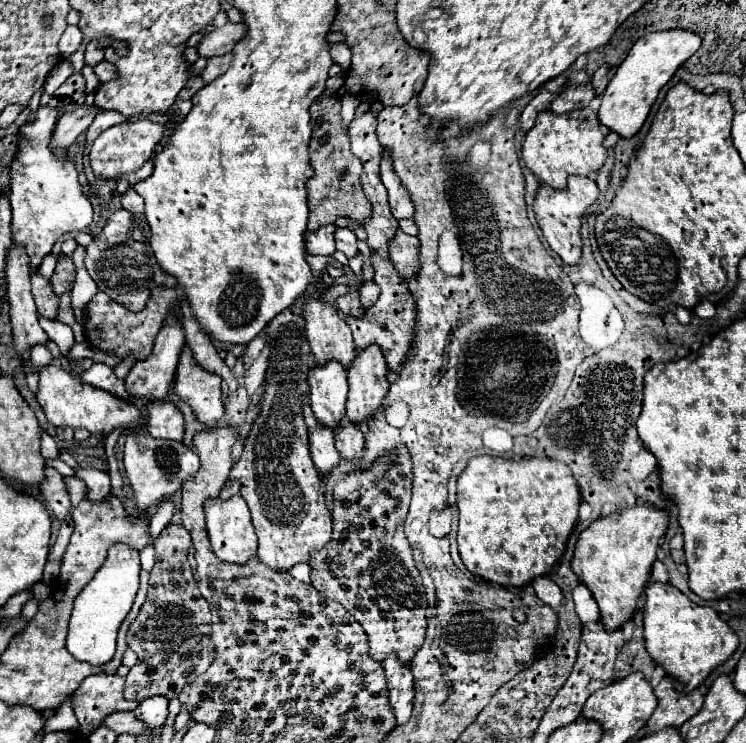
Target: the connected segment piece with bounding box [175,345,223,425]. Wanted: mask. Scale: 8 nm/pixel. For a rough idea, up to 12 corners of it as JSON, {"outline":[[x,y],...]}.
{"outline":[[187,345],[175,371],[175,393],[197,419],[223,417],[221,377],[199,369]]}

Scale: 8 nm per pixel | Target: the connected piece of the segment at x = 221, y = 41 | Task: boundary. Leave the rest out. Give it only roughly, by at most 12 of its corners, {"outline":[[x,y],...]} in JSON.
{"outline":[[227,23],[197,45],[203,59],[231,53],[247,33],[243,23]]}

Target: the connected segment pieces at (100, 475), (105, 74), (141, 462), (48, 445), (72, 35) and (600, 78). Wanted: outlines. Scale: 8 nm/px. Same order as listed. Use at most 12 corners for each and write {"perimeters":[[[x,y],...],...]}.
{"perimeters":[[[77,469],[89,501],[111,495],[109,475],[99,469]],[[109,61],[93,67],[101,83],[115,77],[115,69]],[[131,433],[125,477],[145,511],[181,489],[199,457],[181,441]],[[43,433],[41,453],[45,459],[57,459],[57,443]],[[73,25],[65,29],[59,51],[69,57],[81,45],[81,31]],[[599,67],[591,79],[597,95],[605,91],[615,69]]]}

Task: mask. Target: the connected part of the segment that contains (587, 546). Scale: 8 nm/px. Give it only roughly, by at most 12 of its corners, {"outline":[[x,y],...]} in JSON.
{"outline":[[635,505],[593,521],[571,567],[617,631],[637,611],[667,527]]}

